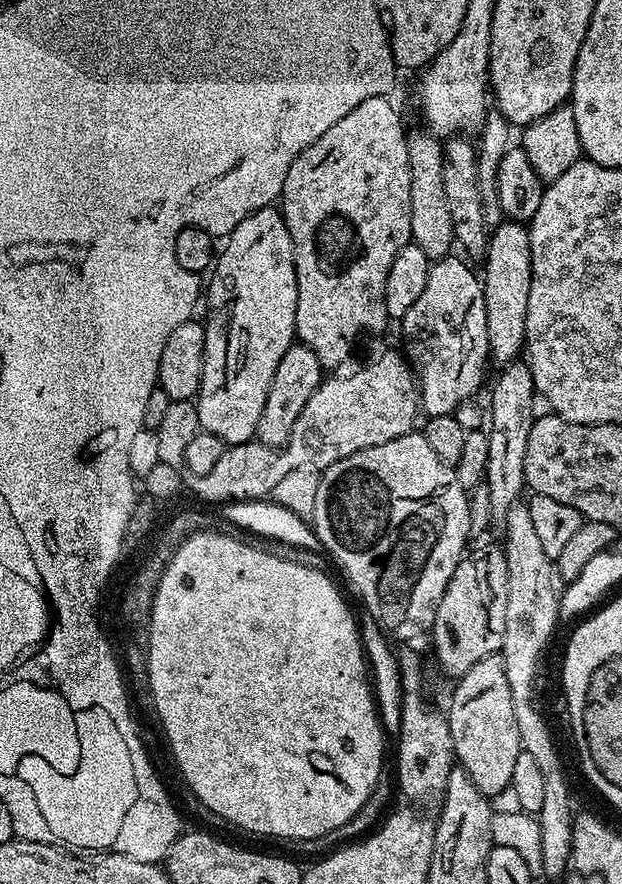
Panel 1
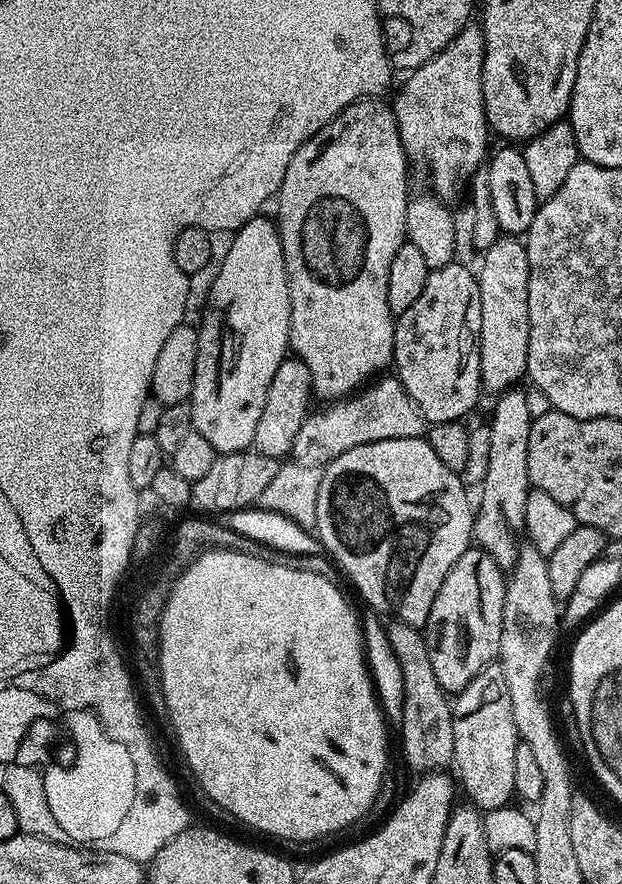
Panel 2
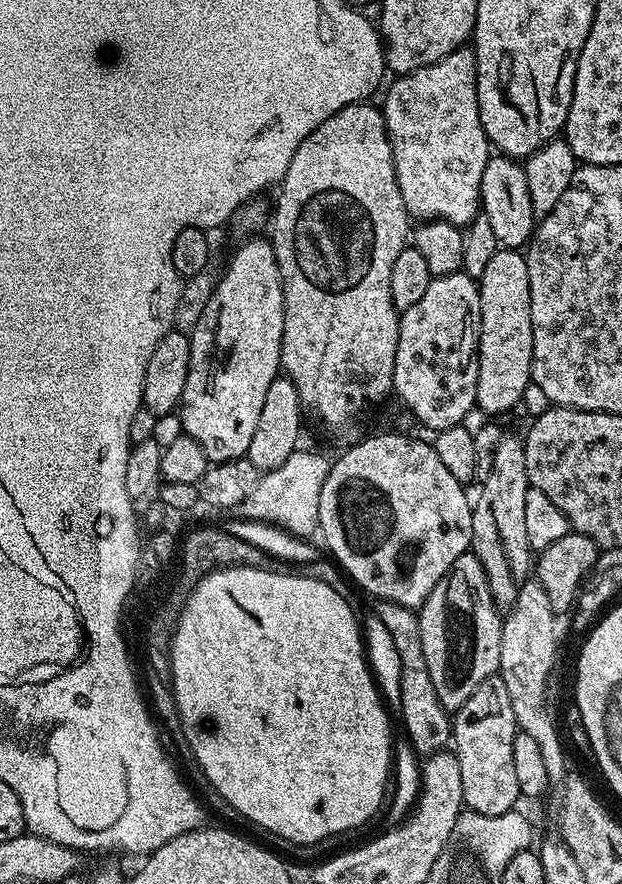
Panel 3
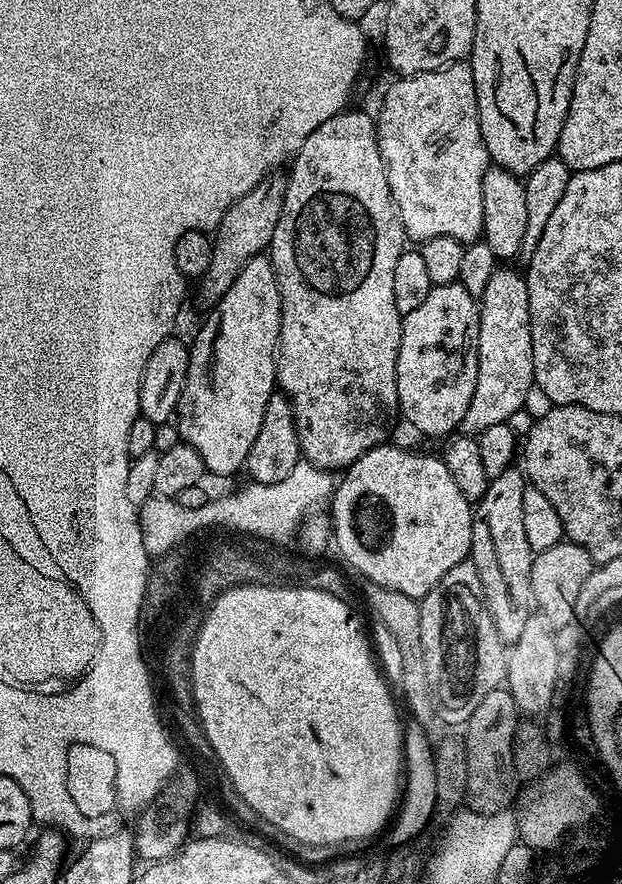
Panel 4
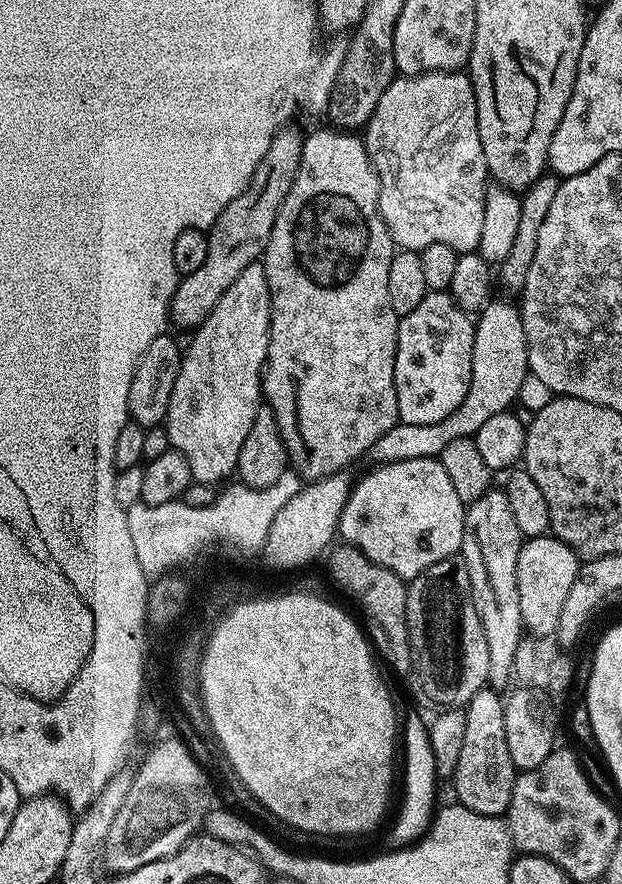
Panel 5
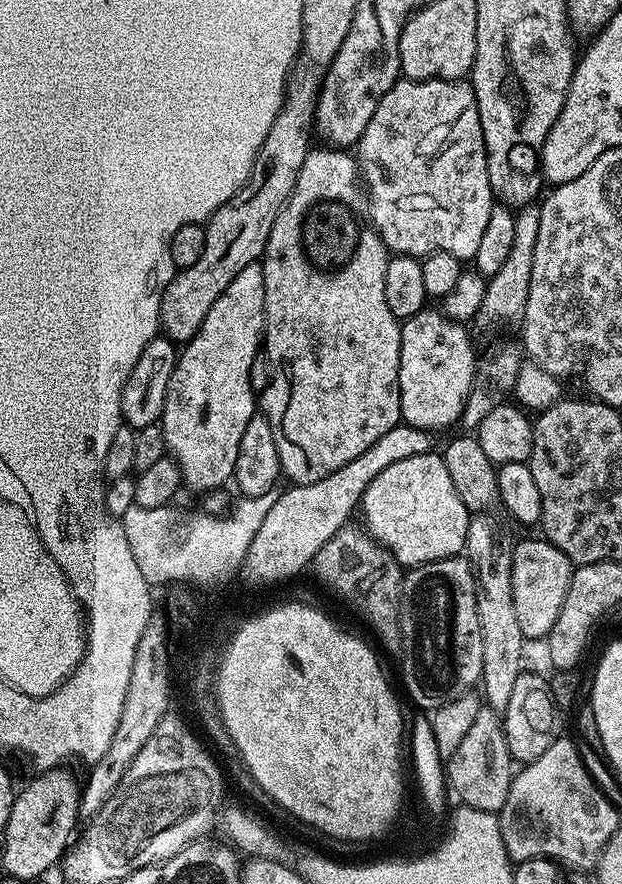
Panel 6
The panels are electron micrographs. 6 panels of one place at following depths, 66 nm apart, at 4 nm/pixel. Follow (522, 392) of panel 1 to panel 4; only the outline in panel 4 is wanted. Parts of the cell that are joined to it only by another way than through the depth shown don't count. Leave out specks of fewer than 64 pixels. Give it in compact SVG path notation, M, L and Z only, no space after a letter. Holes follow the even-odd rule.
M507 468L504 472L489 481L487 490L476 504L477 519L483 521L490 532L494 554L500 572L504 576L507 590L515 605L528 604L532 591L529 586L530 566L534 555L533 549L526 538L526 528L522 517L522 494L526 487L523 473L515 468Z

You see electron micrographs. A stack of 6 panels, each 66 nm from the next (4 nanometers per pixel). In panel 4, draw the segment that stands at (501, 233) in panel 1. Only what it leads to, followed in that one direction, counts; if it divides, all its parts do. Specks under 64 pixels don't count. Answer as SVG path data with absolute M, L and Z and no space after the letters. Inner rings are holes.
M510 266L497 267L494 274L490 274L490 283L487 284L483 296L479 297L480 305L480 329L478 330L478 382L474 390L474 398L470 398L470 406L461 416L458 428L463 435L473 438L479 437L481 432L485 432L490 426L503 424L511 421L512 415L523 409L524 399L526 398L526 390L534 386L534 362L532 361L532 339L530 338L530 314L528 313L528 282L523 275L520 276L514 272Z

